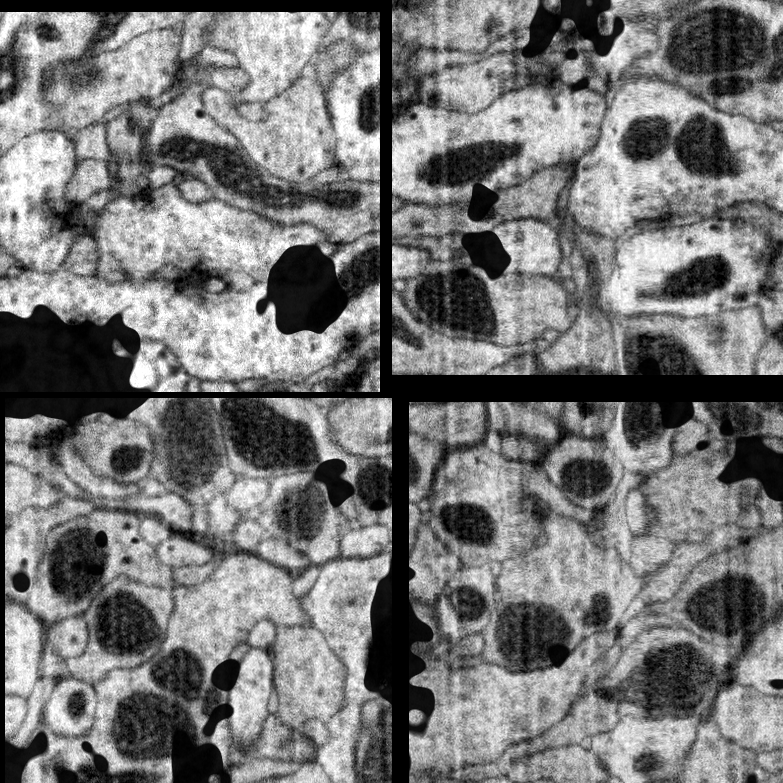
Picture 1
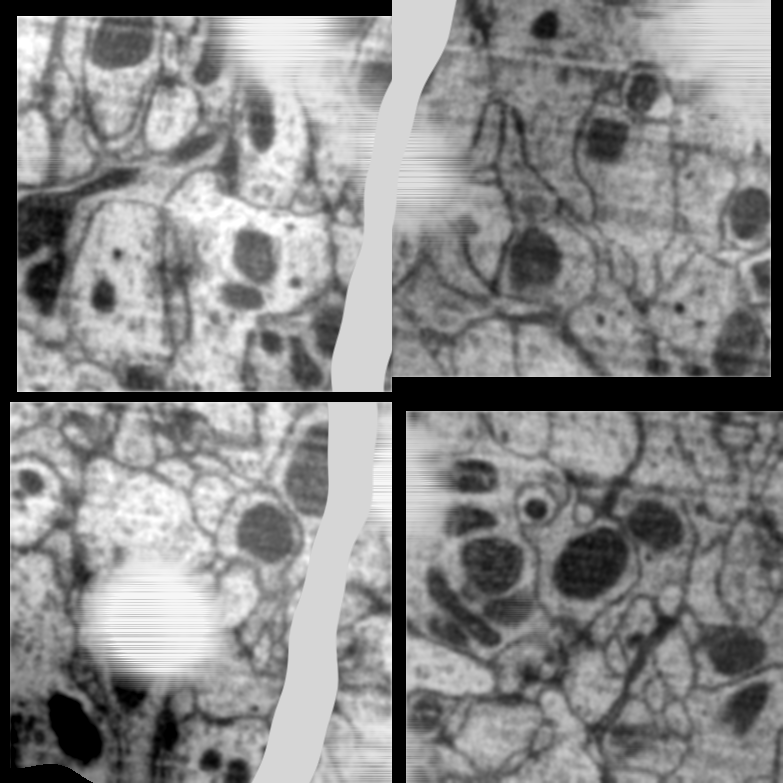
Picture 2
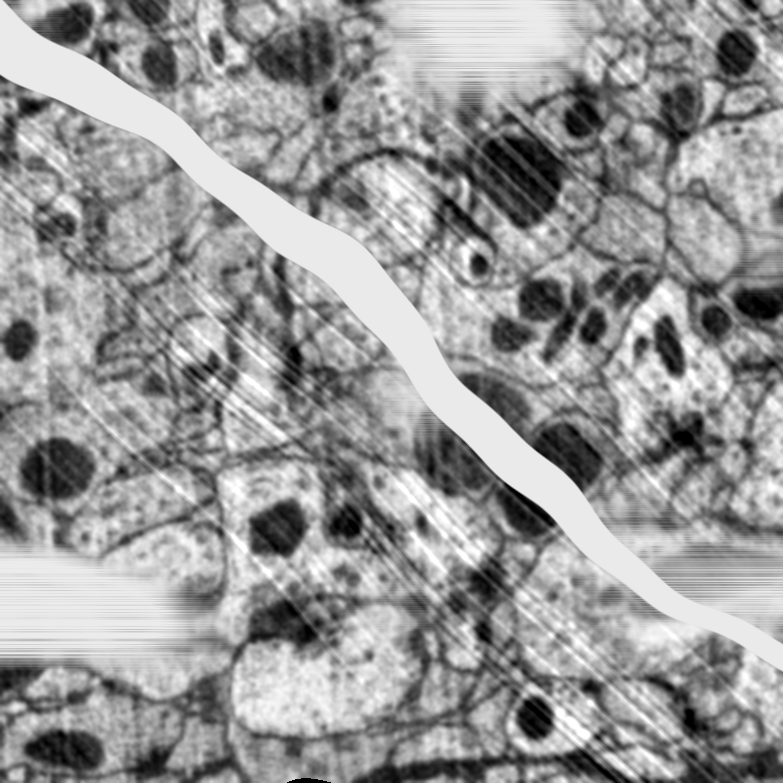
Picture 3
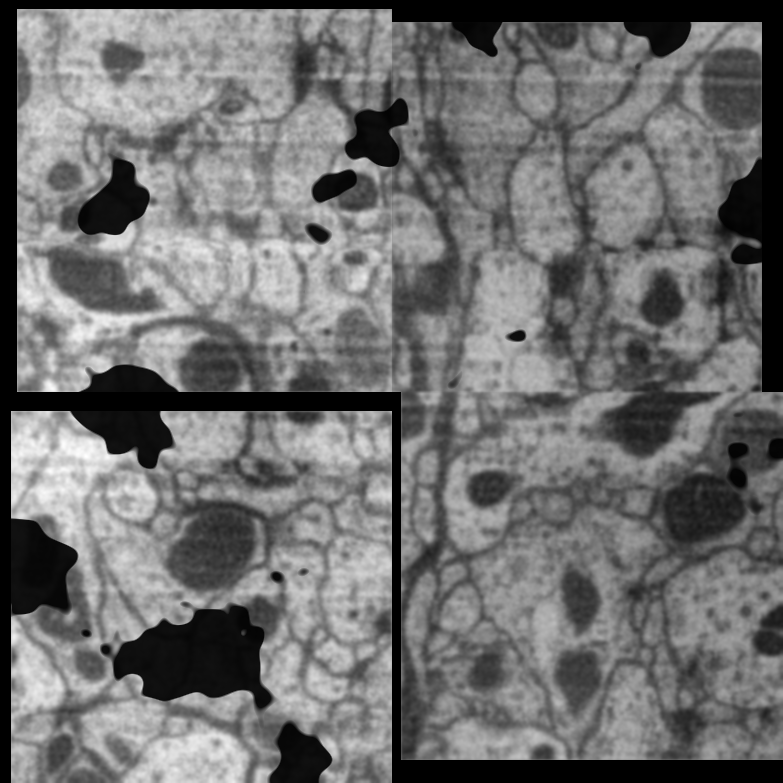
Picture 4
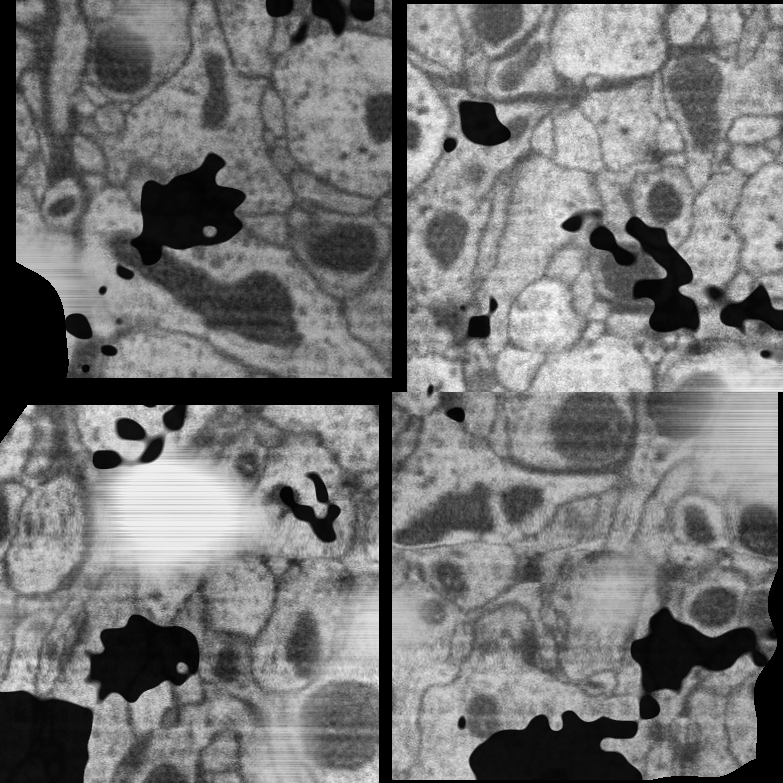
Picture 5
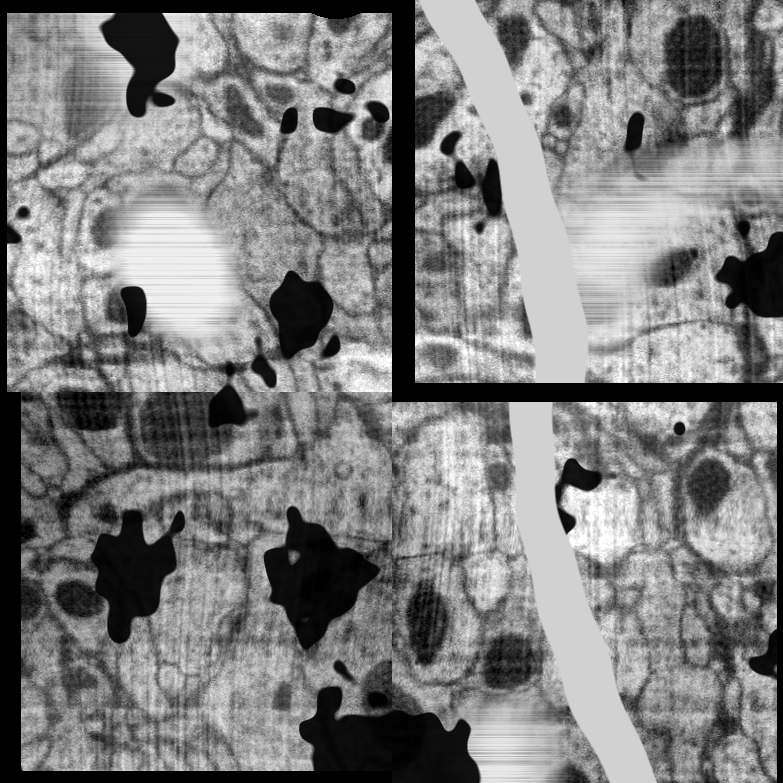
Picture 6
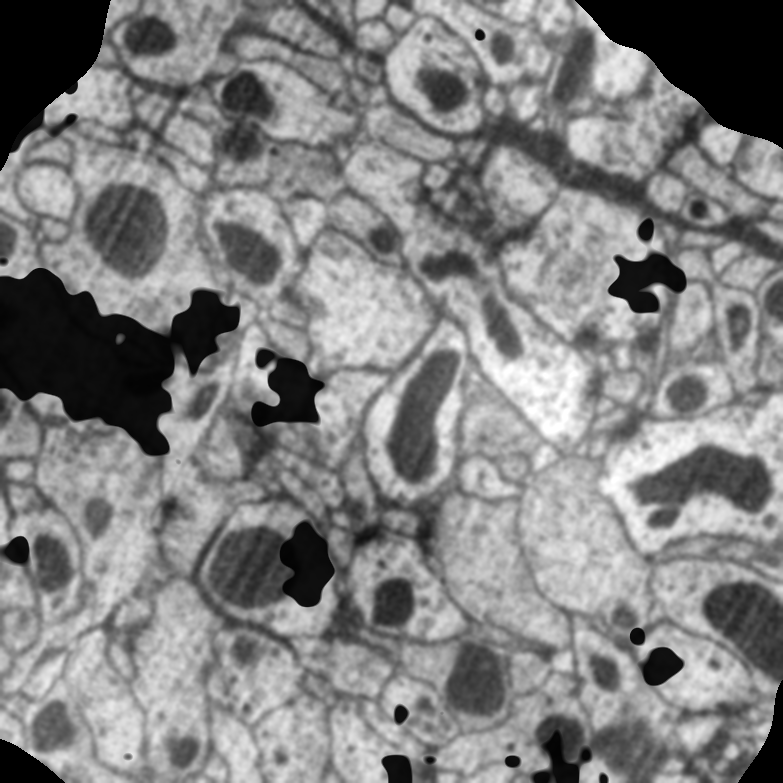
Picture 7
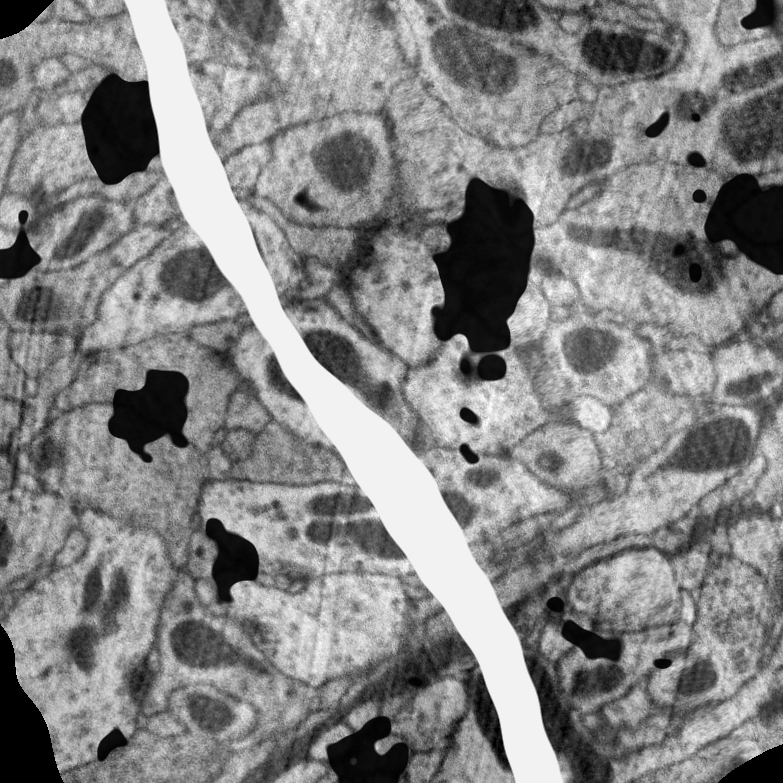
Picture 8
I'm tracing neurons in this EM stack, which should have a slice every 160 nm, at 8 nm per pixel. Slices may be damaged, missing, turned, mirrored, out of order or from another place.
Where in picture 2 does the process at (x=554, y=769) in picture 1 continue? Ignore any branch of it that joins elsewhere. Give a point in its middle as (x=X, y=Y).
(x=481, y=154)

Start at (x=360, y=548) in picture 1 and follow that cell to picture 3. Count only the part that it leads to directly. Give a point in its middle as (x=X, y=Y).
(x=740, y=102)

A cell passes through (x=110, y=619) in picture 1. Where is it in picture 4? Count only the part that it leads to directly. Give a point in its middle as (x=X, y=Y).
(x=169, y=578)

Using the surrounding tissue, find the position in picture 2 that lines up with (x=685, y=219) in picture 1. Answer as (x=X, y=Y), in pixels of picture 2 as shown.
(x=158, y=270)

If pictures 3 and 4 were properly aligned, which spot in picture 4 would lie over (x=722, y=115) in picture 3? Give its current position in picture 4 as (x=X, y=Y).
(x=245, y=762)

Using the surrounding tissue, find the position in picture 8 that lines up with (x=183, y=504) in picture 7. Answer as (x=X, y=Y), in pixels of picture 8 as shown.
(x=445, y=146)

